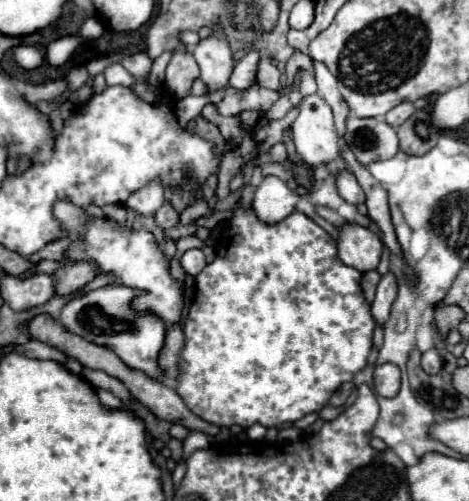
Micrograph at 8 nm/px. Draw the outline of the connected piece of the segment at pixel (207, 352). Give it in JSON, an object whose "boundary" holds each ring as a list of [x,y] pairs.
{"boundary":[[[235,205],[235,215],[229,219],[227,223],[227,231],[225,237],[229,239],[227,245],[217,253],[215,261],[209,263],[197,277],[197,293],[195,293],[195,301],[189,307],[189,313],[183,321],[183,329],[185,329],[185,349],[181,351],[181,375],[175,383],[175,391],[181,395],[181,399],[187,403],[187,407],[201,417],[207,423],[219,425],[219,427],[231,427],[231,425],[239,425],[243,429],[249,429],[255,423],[261,423],[263,427],[281,427],[283,423],[293,423],[309,413],[317,413],[321,411],[329,399],[331,393],[345,381],[353,381],[355,373],[359,373],[365,365],[367,365],[367,355],[373,347],[373,327],[375,327],[375,319],[371,315],[369,303],[363,297],[361,291],[361,273],[353,267],[347,267],[339,255],[337,255],[337,243],[307,215],[293,211],[287,219],[283,219],[277,225],[265,225],[261,221],[257,221],[255,213],[249,209],[241,209],[239,205]]]}

